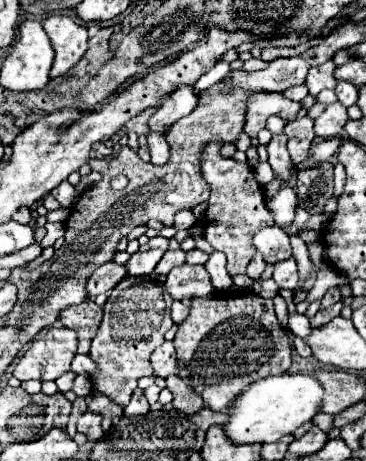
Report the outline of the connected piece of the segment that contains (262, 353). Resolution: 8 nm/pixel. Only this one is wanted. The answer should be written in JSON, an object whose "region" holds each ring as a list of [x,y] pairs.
{"region":[[[226,291],[212,293],[208,297],[194,297],[188,317],[178,325],[174,345],[178,353],[178,375],[214,411],[224,411],[228,403],[250,383],[268,375],[286,373],[292,365],[292,345],[286,331],[276,319],[272,299],[264,299],[260,295],[254,295],[252,291]]]}

